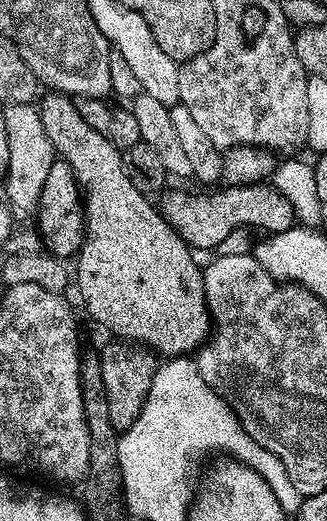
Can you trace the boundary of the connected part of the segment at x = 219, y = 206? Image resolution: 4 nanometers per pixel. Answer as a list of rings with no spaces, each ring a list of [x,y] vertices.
[[[266,183],[231,185],[222,187],[219,193],[210,193],[214,191],[189,193],[186,189],[174,189],[171,193],[168,192],[161,194],[161,197],[163,196],[162,205],[160,201],[162,218],[194,251],[199,251],[198,249],[217,250],[218,244],[231,231],[239,227],[249,227],[251,230],[266,229],[262,231],[267,234],[277,233],[280,228],[280,222],[278,222],[280,198],[276,190]]]

